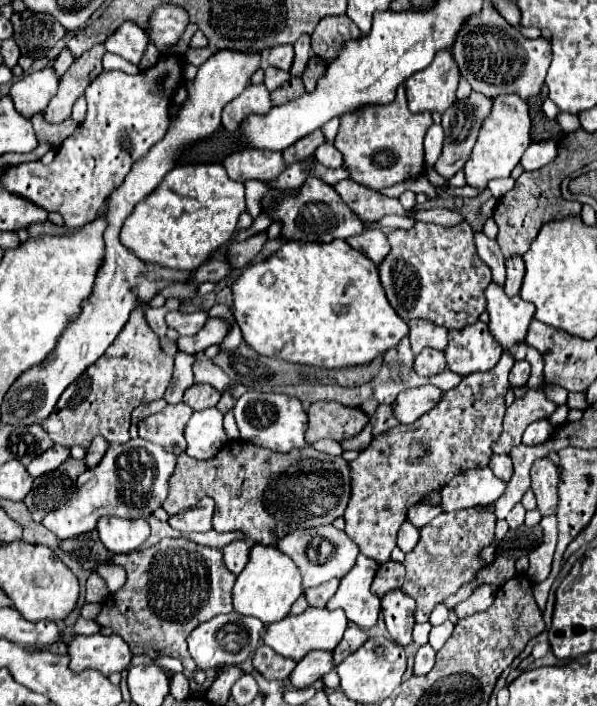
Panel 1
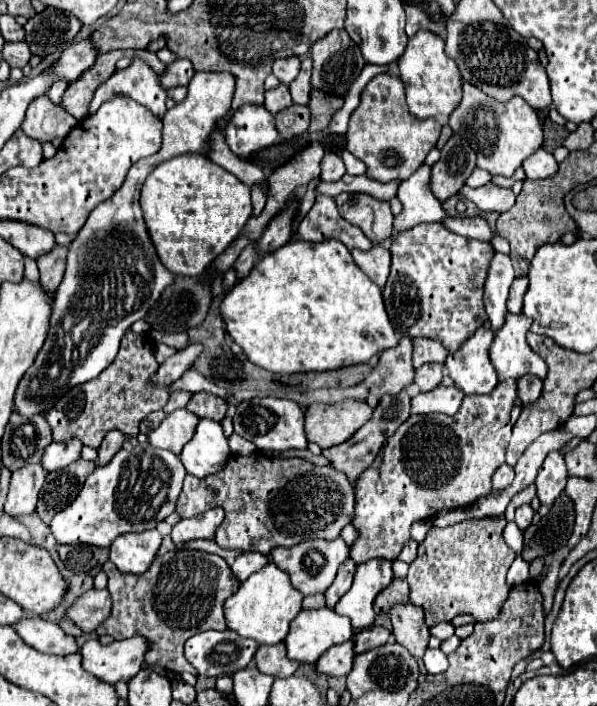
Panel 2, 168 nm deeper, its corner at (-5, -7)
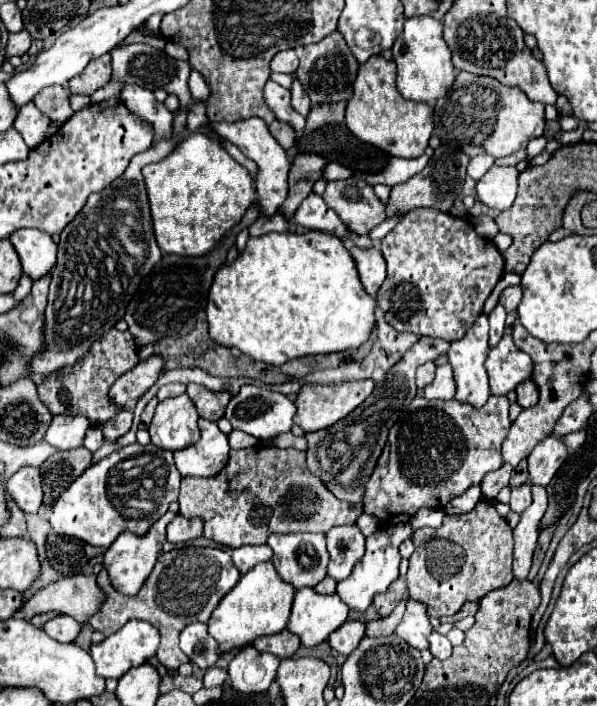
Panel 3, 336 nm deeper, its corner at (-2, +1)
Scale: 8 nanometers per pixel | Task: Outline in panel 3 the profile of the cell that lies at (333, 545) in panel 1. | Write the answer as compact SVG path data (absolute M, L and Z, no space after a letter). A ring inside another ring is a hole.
M272 533L268 537L268 545L274 551L272 563L278 575L294 589L314 587L326 577L328 551L326 551L326 537L322 533Z

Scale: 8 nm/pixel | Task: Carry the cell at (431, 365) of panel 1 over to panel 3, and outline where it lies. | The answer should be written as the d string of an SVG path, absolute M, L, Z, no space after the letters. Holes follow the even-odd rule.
M432 361L424 363L418 367L416 371L416 383L418 383L418 389L424 389L428 383L434 381L434 371L436 371L436 365Z

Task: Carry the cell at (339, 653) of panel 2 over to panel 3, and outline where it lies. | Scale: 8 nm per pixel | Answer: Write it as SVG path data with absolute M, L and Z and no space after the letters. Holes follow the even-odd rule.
M354 619L354 621L346 621L346 625L342 625L342 629L338 629L338 633L332 633L328 641L330 641L332 649L336 649L338 653L350 655L360 645L364 635L366 635L366 623Z

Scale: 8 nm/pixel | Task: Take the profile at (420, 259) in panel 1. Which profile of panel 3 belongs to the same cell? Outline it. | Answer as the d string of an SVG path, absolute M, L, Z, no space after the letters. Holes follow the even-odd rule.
M414 209L406 213L400 223L382 239L380 251L388 265L388 277L378 291L376 301L386 315L386 321L396 331L416 333L418 337L440 337L450 343L462 339L466 331L474 325L476 317L484 309L488 295L504 273L502 253L490 239L480 237L468 219L434 209Z

